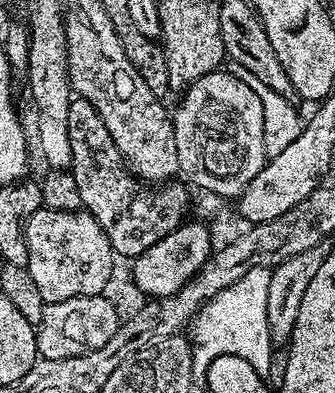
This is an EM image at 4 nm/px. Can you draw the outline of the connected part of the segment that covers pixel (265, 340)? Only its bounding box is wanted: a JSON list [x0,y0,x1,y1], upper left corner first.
[190,267,274,375]

